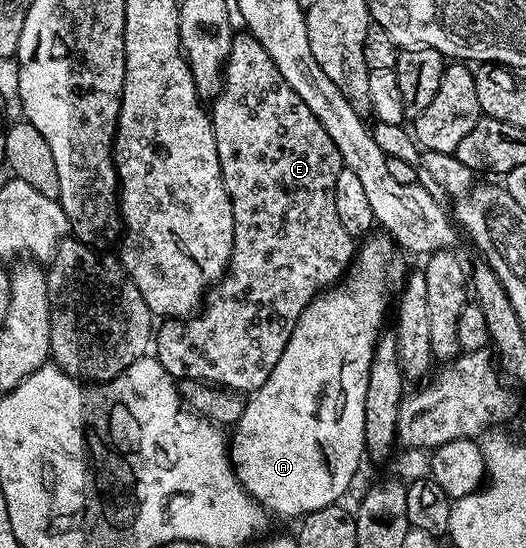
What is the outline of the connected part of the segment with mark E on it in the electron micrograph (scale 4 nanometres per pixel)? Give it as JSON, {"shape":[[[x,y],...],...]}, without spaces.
{"shape":[[[240,33],[233,37],[230,56],[224,65],[224,82],[220,85],[220,93],[216,95],[210,106],[214,140],[218,144],[218,160],[222,168],[226,192],[236,211],[234,248],[224,277],[209,289],[202,303],[202,309],[191,318],[170,318],[159,323],[154,334],[154,357],[160,361],[162,368],[166,368],[166,372],[172,378],[210,382],[214,386],[223,386],[226,390],[234,390],[248,396],[253,390],[262,388],[270,372],[274,372],[274,364],[278,364],[282,352],[286,352],[286,340],[290,340],[290,332],[294,332],[294,324],[298,324],[302,312],[315,300],[317,294],[323,294],[328,287],[336,285],[348,273],[358,246],[346,232],[346,228],[342,228],[342,223],[338,220],[338,211],[334,208],[334,184],[338,184],[338,172],[342,168],[340,153],[334,140],[330,140],[318,116],[314,116],[314,112],[310,112],[310,108],[302,104],[302,96],[298,96],[298,92],[294,92],[294,88],[290,88],[290,84],[282,80],[282,72],[278,72],[274,60],[270,60],[270,52],[262,48],[262,44],[253,34]]]}

